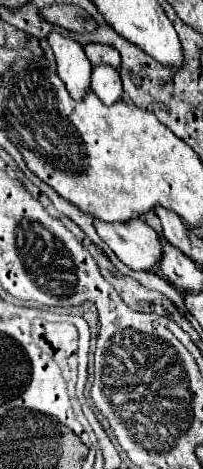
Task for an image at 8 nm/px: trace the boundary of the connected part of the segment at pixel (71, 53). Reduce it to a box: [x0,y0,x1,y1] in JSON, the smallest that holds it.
[48,31,92,99]

